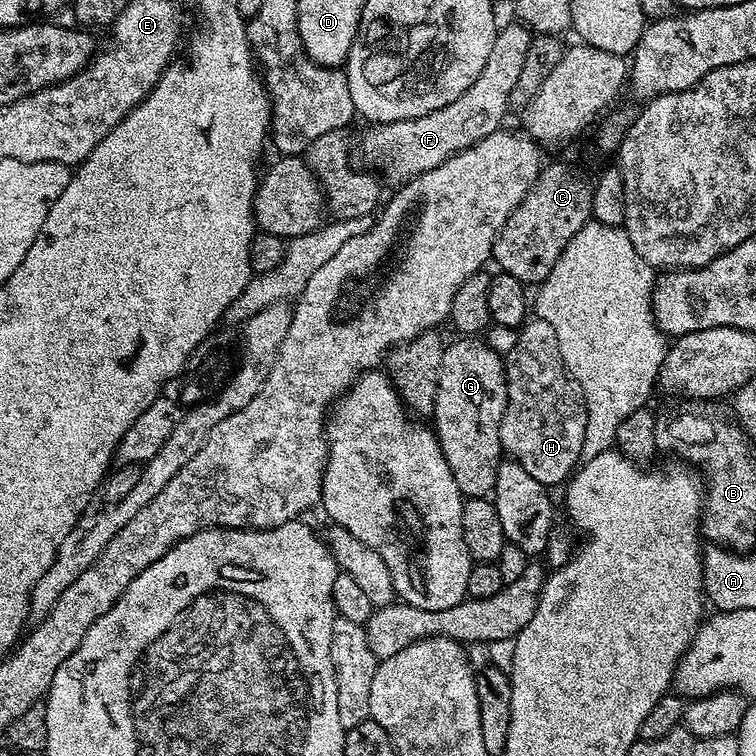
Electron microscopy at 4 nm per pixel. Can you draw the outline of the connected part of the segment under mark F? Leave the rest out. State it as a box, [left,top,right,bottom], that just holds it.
[359,23,534,186]

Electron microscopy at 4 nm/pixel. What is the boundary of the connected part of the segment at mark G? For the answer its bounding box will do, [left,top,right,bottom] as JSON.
[431,338,508,498]

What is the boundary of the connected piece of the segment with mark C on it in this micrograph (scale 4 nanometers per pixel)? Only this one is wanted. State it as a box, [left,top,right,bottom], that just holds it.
[492,164,593,286]

